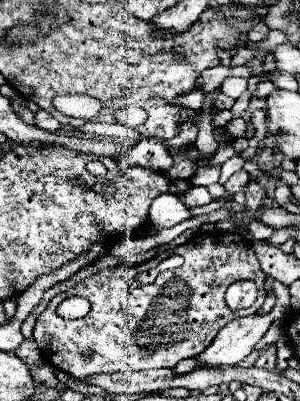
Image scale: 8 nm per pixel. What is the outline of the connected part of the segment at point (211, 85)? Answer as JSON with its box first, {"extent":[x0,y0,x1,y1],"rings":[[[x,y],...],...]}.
{"extent":[197,64,252,93],"rings":[[[220,64],[202,71],[197,79],[197,87],[205,93],[210,93],[220,88],[221,83],[229,76],[244,76],[244,78],[250,78],[252,74],[250,74],[250,68],[248,66],[226,67]]]}

